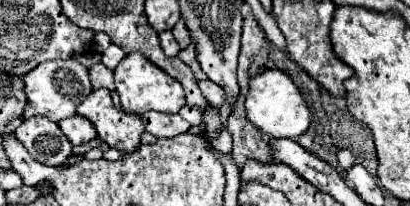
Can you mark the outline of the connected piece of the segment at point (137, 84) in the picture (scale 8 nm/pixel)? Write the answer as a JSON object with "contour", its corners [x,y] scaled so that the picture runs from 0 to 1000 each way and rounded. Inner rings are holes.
{"contour":[[[312,262],[278,340],[278,398],[283,398],[283,447],[293,466],[293,515],[312,553],[346,563],[361,534],[429,553],[454,505],[439,398],[424,398],[424,379],[415,379],[410,359],[395,359],[395,340],[385,340],[385,320],[356,301],[356,282],[346,282],[346,262]]]}

